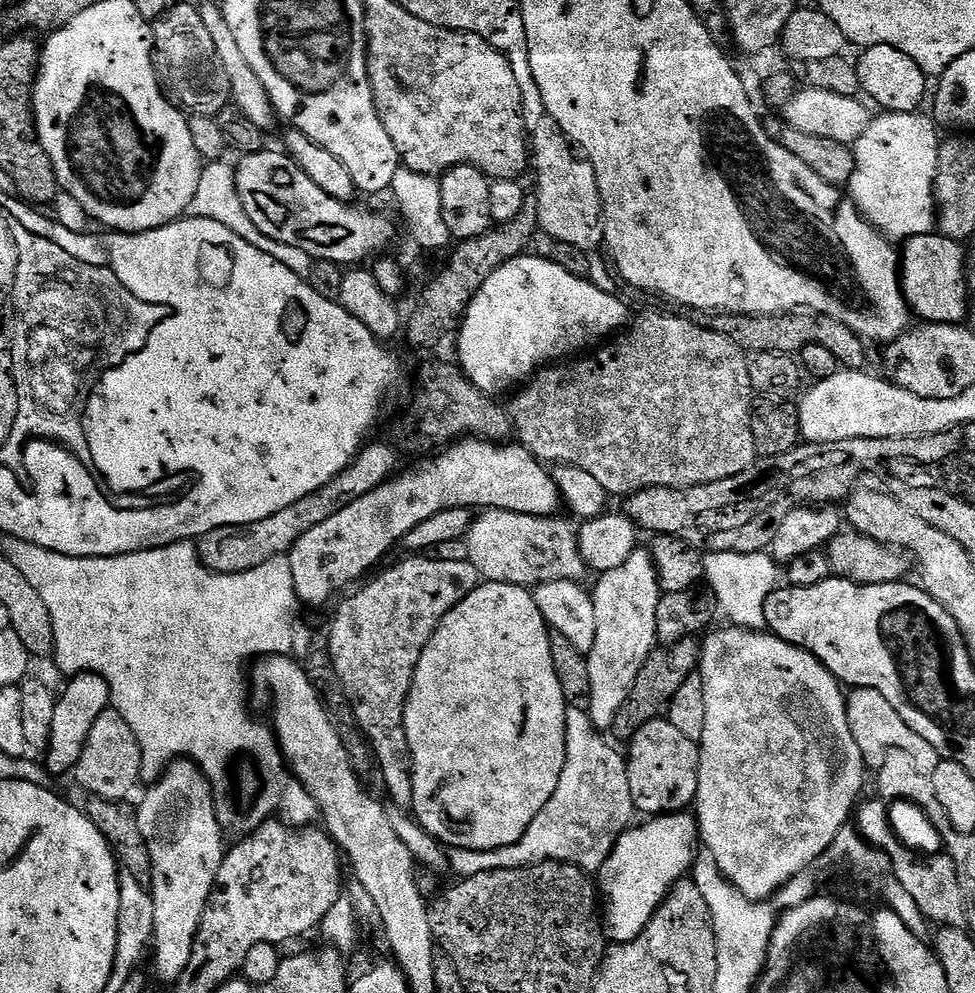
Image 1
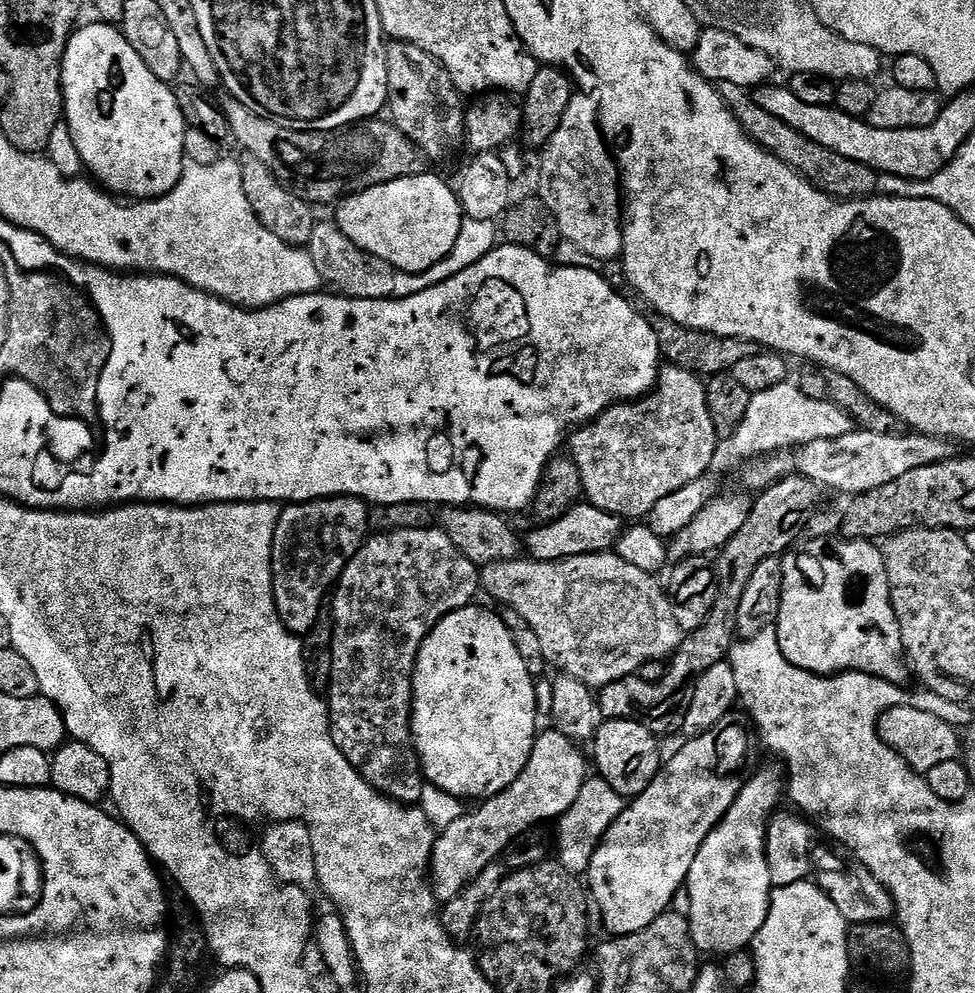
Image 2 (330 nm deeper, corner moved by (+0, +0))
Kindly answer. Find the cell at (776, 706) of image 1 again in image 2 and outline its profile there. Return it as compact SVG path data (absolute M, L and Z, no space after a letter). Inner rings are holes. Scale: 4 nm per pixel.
M757 767L753 771L728 813L720 819L716 829L706 838L706 842L702 842L698 858L694 858L694 866L690 866L686 885L686 915L697 953L713 952L720 958L729 952L745 951L752 941L763 933L764 926L768 923L768 912L774 906L774 889L768 855L764 851L768 841L768 821L781 807L780 796L782 800L782 793L786 788L785 773L777 768Z

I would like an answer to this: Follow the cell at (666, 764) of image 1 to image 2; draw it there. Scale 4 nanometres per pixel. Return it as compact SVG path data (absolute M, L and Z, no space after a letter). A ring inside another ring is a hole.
M604 720L597 730L592 752L596 755L594 768L598 771L599 779L606 781L625 798L640 796L650 782L662 771L662 756L660 760L661 741L646 726L633 720Z

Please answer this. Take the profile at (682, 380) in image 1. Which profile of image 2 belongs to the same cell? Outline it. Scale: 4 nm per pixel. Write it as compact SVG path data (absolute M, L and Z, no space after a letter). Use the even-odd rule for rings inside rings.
M668 364L661 367L656 378L656 387L650 395L608 408L591 424L575 429L567 437L566 448L568 444L570 459L578 466L578 474L582 474L587 503L612 516L644 518L650 510L654 510L658 502L662 502L662 498L667 498L668 495L682 490L682 486L690 486L698 478L709 475L711 468L708 467L717 463L717 443L714 422L711 421L709 407L706 406L705 381L676 364Z

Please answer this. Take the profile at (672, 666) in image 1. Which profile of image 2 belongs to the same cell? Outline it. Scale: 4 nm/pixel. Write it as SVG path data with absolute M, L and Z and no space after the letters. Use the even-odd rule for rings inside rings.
M789 474L768 485L757 495L760 497L752 500L752 508L746 522L742 522L742 530L730 538L728 545L719 553L720 561L715 561L714 567L720 581L718 598L704 625L697 632L689 632L681 639L660 681L651 684L638 675L627 676L599 689L598 703L604 720L633 720L646 726L646 730L650 730L657 738L672 736L683 729L686 710L690 710L690 698L694 698L694 686L698 686L698 678L702 678L710 666L718 666L718 662L727 660L732 651L738 636L738 606L742 606L742 594L746 594L746 582L750 582L754 570L758 570L762 562L783 557L805 535L804 527L811 522L820 504L820 495L820 485L805 476Z

